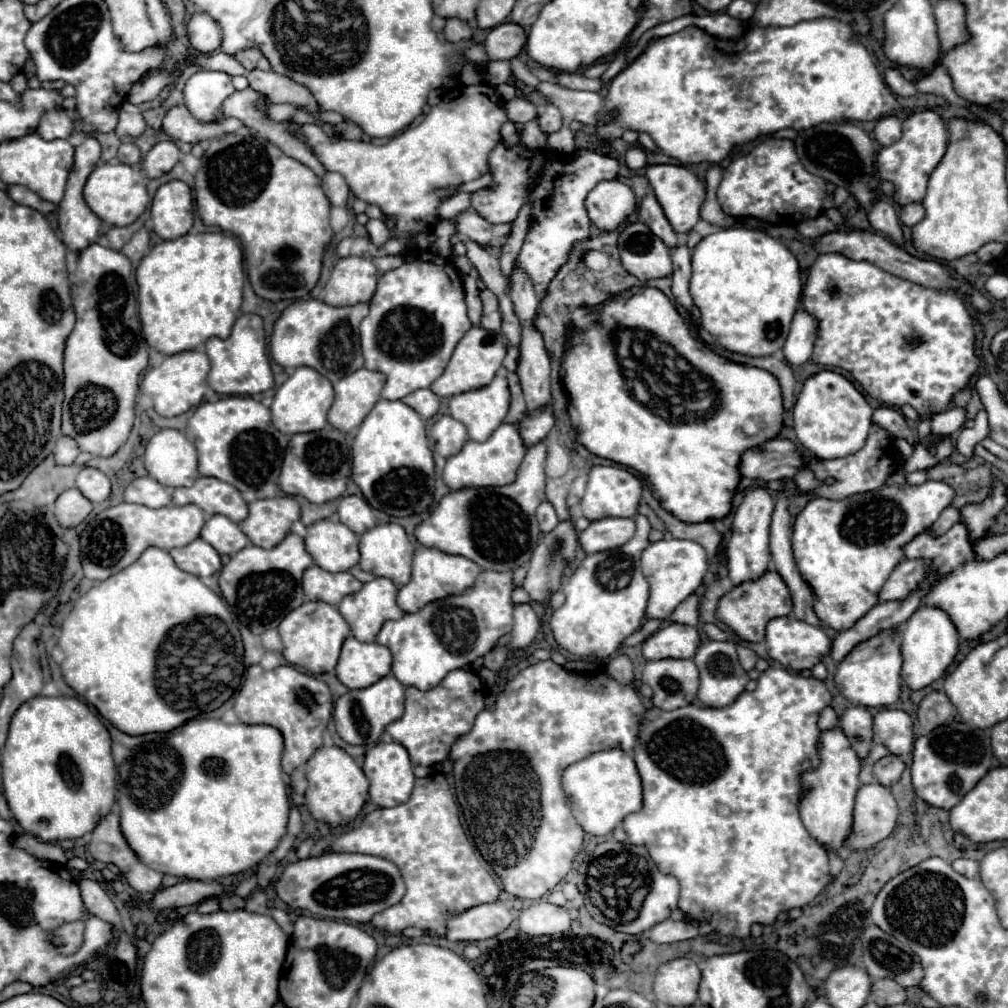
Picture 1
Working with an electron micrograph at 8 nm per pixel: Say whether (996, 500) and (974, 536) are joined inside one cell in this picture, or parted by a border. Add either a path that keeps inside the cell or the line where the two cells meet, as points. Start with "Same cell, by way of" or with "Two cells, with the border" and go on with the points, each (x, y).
Same cell, by way of (993, 510)

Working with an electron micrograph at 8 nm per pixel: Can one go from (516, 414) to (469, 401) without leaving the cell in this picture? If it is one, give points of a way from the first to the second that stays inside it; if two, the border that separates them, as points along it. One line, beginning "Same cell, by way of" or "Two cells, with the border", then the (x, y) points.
Two cells, with the border (504, 423), (507, 412), (509, 412), (510, 408), (510, 390), (508, 387), (508, 380), (505, 373)

